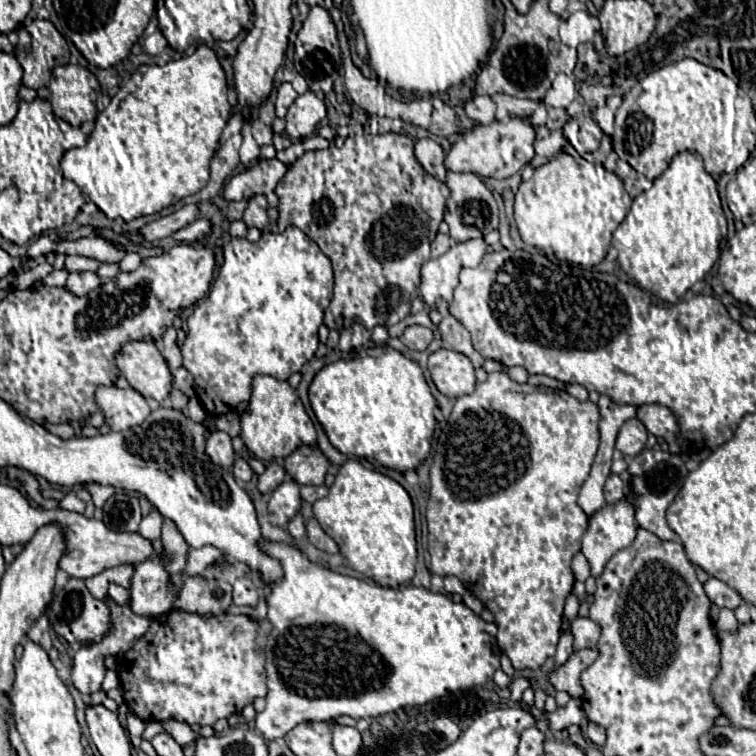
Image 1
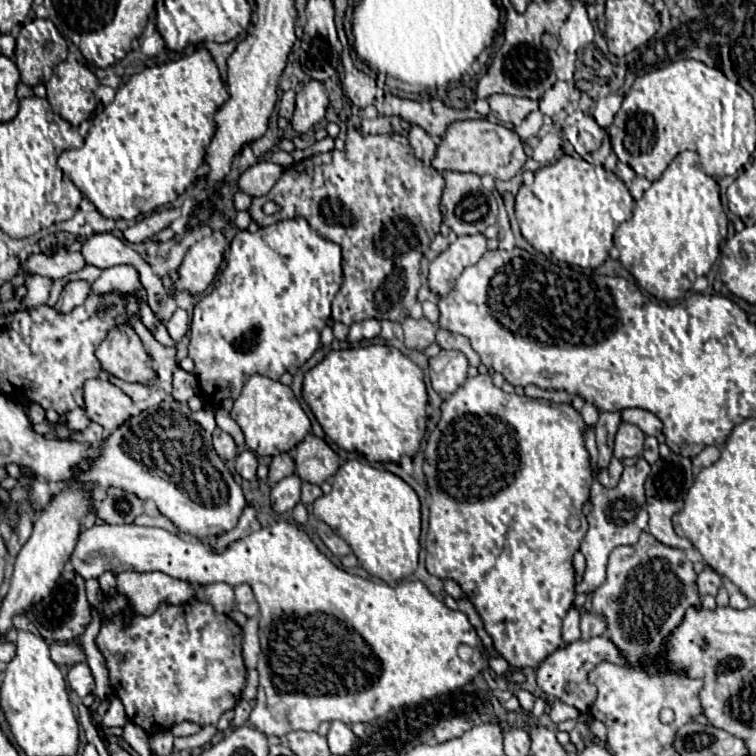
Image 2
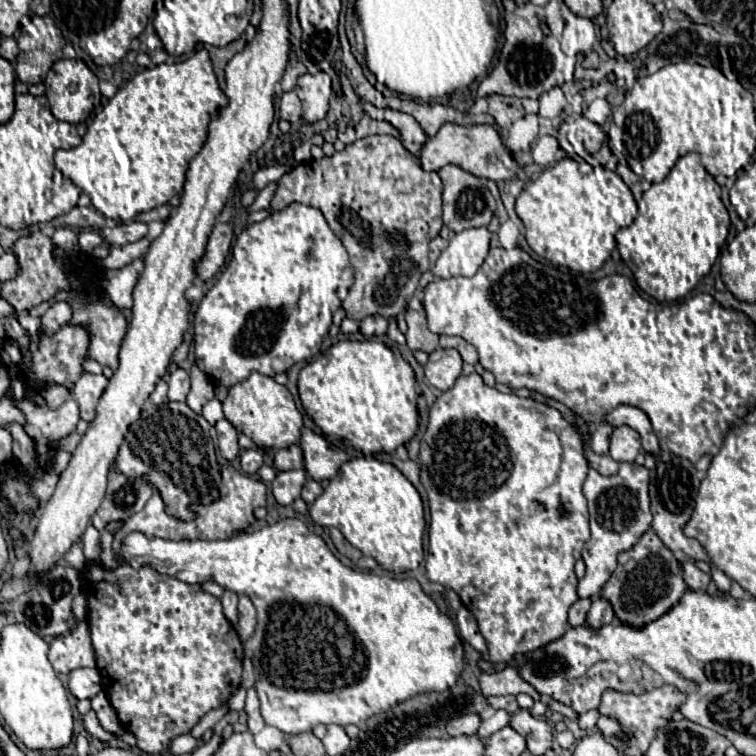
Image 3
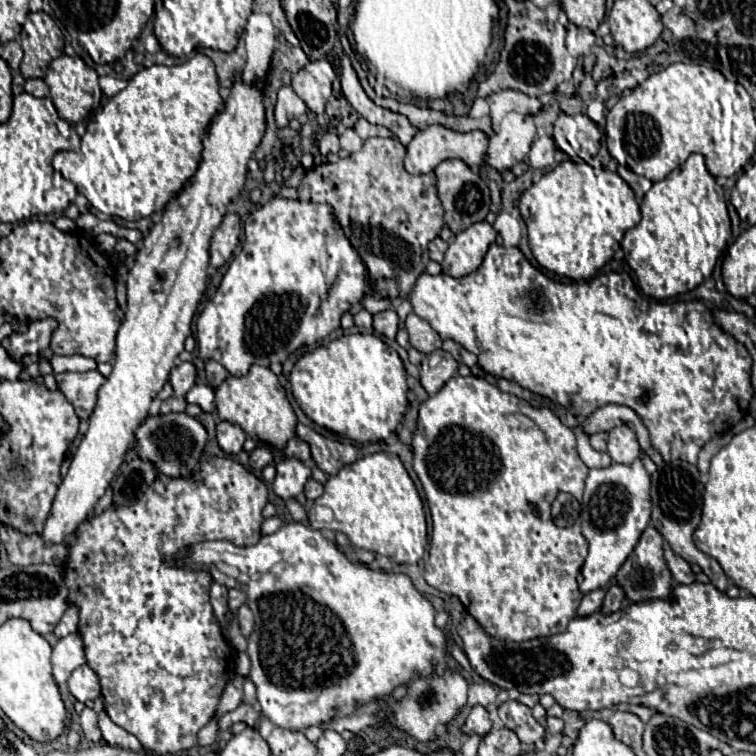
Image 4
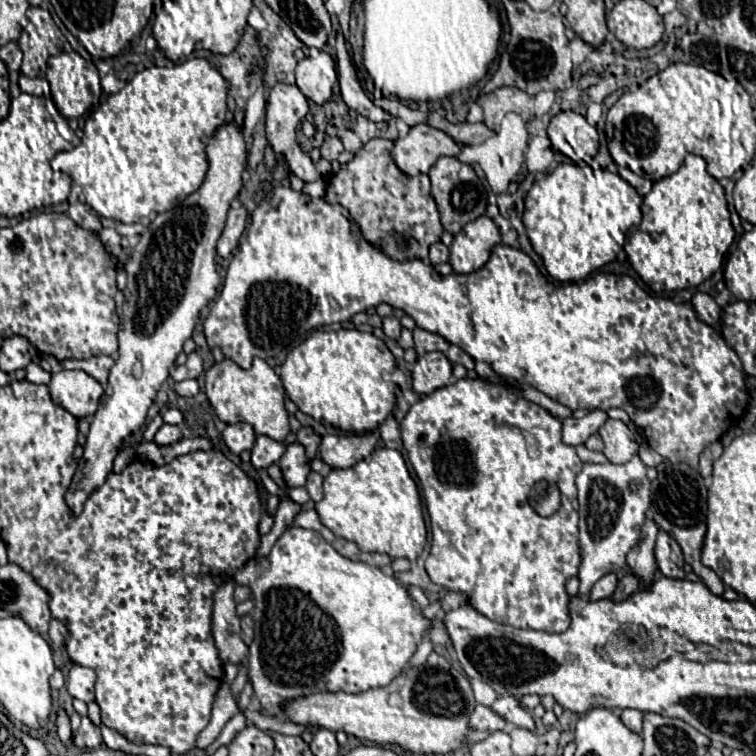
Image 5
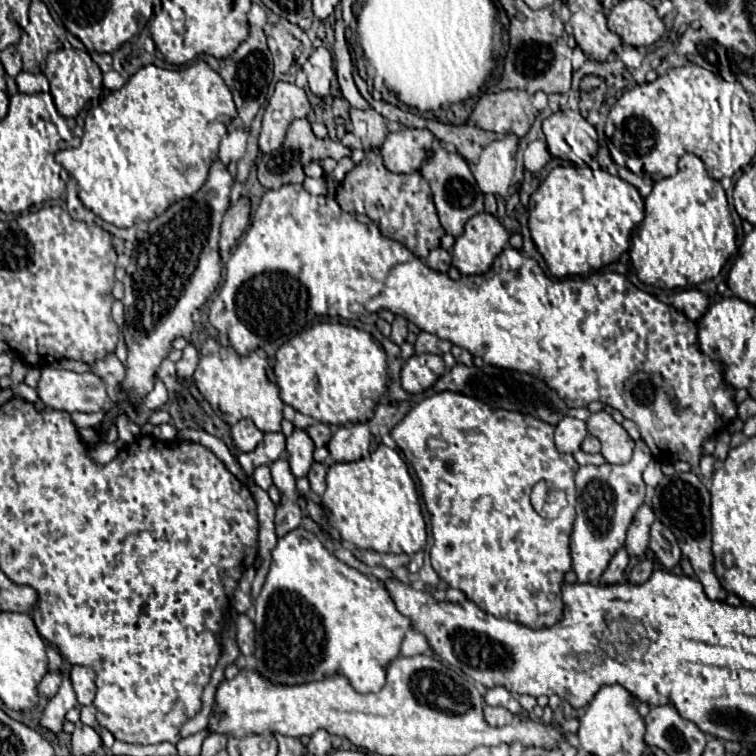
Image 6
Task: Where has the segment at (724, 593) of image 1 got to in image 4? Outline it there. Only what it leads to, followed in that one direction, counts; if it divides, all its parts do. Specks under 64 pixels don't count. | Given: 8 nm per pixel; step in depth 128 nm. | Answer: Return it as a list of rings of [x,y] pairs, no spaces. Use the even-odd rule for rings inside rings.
[[[668,544],[664,546],[664,558],[666,558],[666,562],[672,570],[672,576],[674,576],[676,584],[694,584],[696,582],[696,576],[692,572],[690,564],[682,556],[676,556]]]

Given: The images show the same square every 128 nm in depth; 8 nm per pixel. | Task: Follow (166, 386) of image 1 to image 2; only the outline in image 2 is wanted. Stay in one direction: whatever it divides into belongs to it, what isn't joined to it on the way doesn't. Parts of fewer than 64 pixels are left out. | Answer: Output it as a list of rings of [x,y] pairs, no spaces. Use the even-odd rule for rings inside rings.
[[[126,324],[108,332],[106,340],[96,350],[96,358],[102,362],[106,372],[124,382],[148,384],[156,376],[152,358],[148,356],[142,340]]]

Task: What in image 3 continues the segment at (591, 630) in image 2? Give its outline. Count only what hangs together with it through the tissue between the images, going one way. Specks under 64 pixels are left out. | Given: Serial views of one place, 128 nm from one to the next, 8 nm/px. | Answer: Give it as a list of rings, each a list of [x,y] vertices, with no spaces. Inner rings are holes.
[[[598,598],[592,602],[592,608],[588,610],[588,616],[586,616],[586,624],[590,628],[602,628],[604,624],[610,624],[614,620],[614,612],[612,612],[612,606],[610,602],[606,602],[604,598]]]

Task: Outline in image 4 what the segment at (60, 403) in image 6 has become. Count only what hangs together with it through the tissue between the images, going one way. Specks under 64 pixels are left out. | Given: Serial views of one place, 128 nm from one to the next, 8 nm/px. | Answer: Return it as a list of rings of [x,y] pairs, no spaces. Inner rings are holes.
[[[94,370],[94,372],[62,372],[62,374],[54,374],[54,378],[60,386],[60,392],[76,408],[78,418],[88,420],[96,406],[98,388],[104,384],[106,378],[98,370]]]

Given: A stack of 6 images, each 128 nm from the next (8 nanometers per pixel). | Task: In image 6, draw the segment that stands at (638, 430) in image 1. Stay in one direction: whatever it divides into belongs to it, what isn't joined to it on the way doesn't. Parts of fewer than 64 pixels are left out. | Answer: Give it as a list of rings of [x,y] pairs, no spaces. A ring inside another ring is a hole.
[[[596,412],[588,418],[588,432],[602,442],[602,456],[610,464],[626,464],[634,452],[634,440],[606,412]]]

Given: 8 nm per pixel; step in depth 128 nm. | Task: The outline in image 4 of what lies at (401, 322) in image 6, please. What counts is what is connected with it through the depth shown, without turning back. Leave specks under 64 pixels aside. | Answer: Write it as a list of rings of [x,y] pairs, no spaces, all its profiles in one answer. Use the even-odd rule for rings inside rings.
[[[384,310],[372,316],[372,326],[378,334],[386,338],[394,338],[398,332],[398,316],[394,310]]]

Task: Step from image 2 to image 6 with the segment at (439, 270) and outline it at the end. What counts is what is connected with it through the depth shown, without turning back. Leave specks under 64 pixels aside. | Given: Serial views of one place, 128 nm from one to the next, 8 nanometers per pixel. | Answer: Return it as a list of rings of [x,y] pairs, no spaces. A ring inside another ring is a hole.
[[[488,212],[476,214],[474,218],[468,220],[468,224],[464,226],[464,234],[460,238],[456,238],[456,244],[452,248],[452,266],[460,270],[460,274],[484,274],[490,270],[494,258],[502,252],[502,248],[508,244],[510,234],[506,232],[506,228],[500,224],[500,220]]]

